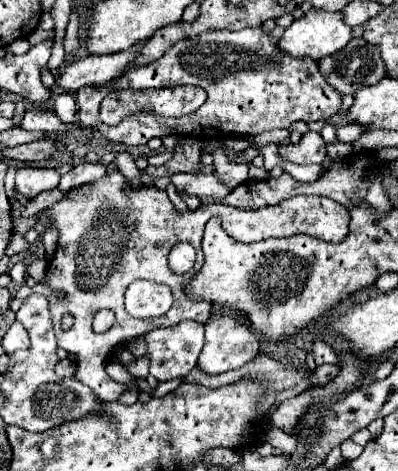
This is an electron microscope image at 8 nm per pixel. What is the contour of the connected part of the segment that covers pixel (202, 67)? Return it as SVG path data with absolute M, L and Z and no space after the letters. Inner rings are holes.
M246 27L240 31L206 31L182 41L176 41L160 59L148 65L136 65L122 73L122 77L108 85L86 85L76 91L78 123L62 125L64 133L80 127L94 127L106 139L136 147L146 145L152 137L166 135L194 135L208 139L226 139L232 135L260 135L272 129L290 129L294 121L330 119L340 111L342 95L328 85L310 57L296 59L272 43L272 33L260 27ZM176 85L202 85L208 93L206 103L186 117L158 117L148 111L124 117L118 125L108 127L100 123L98 107L104 95L112 89L146 89L146 87L176 87ZM220 127L220 129L216 129Z

